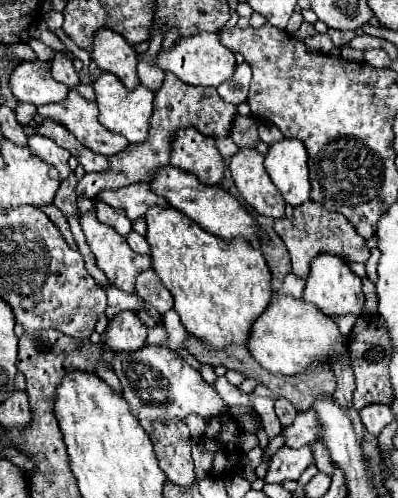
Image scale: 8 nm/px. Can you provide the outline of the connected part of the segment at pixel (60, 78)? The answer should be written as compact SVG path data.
M54 51L52 59L50 59L48 63L50 63L52 77L54 77L58 83L64 83L66 87L74 87L74 85L80 83L80 81L78 81L78 75L76 75L76 71L74 71L74 67L72 67L72 61L70 61L64 53Z

